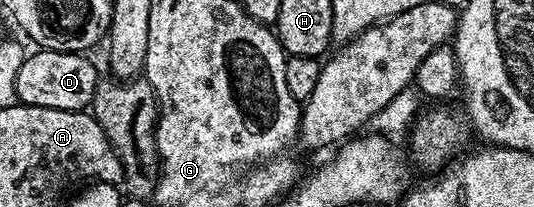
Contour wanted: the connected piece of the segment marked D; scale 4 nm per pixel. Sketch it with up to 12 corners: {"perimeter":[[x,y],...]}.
{"perimeter":[[36,49],[16,78],[25,107],[83,111],[98,74],[89,56]]}

